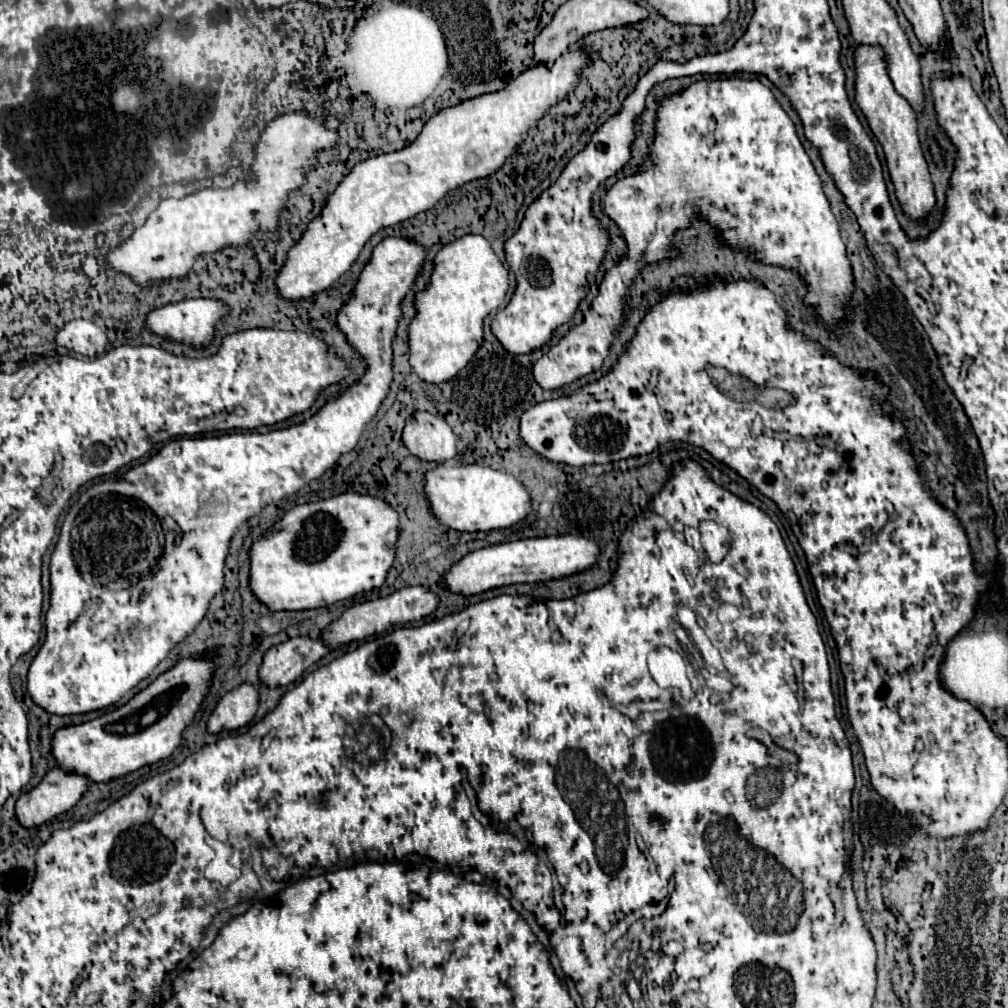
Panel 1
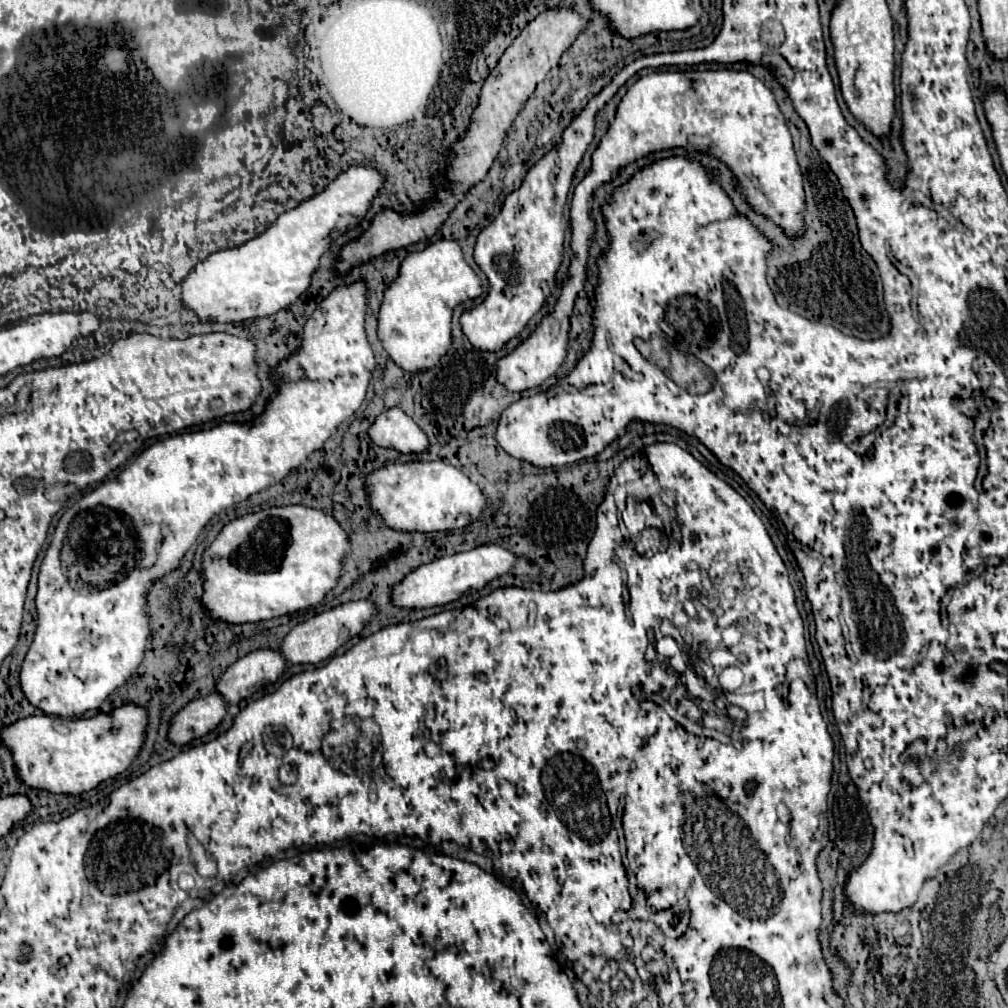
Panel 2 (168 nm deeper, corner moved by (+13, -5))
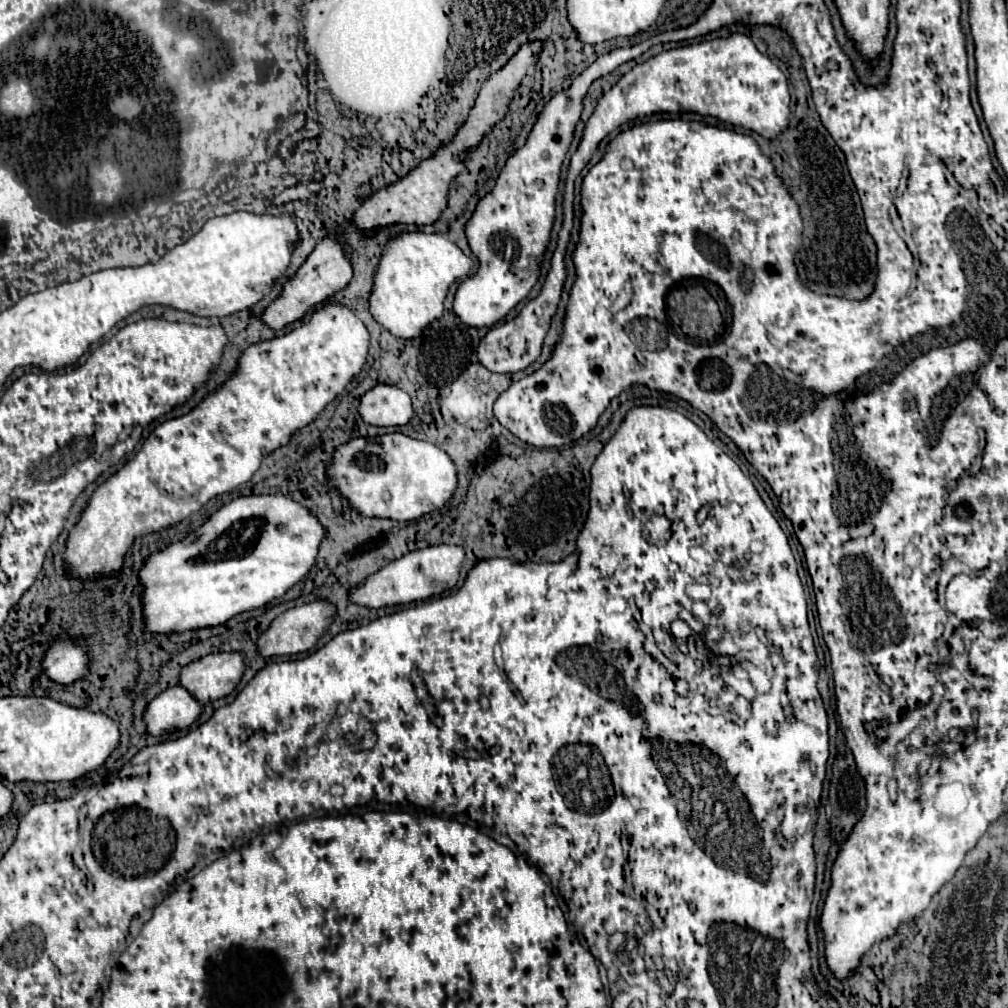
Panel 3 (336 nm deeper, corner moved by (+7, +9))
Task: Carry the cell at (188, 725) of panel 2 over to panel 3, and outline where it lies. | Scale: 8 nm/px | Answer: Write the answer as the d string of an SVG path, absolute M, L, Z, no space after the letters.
M173 686L155 696L145 712L143 722L149 736L169 734L175 730L189 728L201 714L203 704L197 702L187 690L181 686Z

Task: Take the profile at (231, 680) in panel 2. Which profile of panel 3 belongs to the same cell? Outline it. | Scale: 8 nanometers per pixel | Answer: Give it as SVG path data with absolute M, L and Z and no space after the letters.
M239 652L207 654L181 668L179 686L189 690L199 702L213 702L227 696L245 672L245 662Z

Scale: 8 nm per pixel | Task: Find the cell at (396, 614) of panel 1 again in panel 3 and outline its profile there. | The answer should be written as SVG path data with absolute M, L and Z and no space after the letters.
M317 600L311 604L289 608L283 614L279 614L269 624L269 628L257 638L257 650L265 658L269 658L269 656L291 656L291 654L307 652L311 646L315 646L319 636L327 630L333 616L335 616L335 606L331 602L325 602L325 600Z

